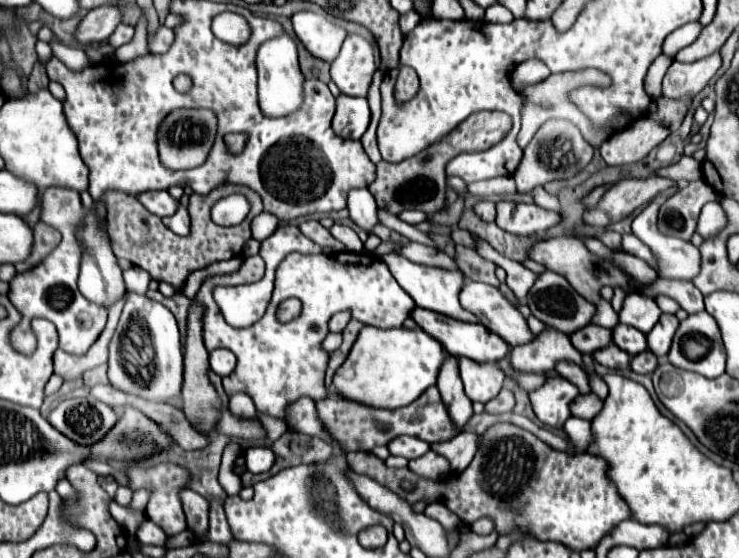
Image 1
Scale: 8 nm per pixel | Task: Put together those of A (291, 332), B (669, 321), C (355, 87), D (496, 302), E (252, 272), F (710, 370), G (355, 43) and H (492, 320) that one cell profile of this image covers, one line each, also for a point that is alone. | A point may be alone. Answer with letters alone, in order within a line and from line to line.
A E
B
C G
D H
F

